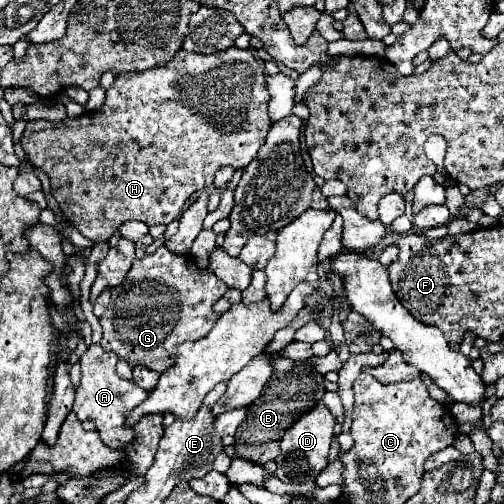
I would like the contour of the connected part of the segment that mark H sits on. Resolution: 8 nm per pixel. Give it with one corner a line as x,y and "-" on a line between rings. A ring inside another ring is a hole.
231,46
231,50
223,50
219,54
195,54
187,50
179,50
165,66
155,68
155,70
145,70
145,72
123,72
115,76
113,86
107,90
105,104
93,112
93,114
83,114
75,120
65,118
61,122
51,122
51,120
33,120
27,122
27,128
21,138
21,146
27,152
27,158
31,164
39,166
51,180
53,196
61,208
61,212
67,216
67,220
89,240
95,244
107,242
113,232
127,220
141,220
147,226
155,224
169,224
171,220
177,220
183,212
183,206
187,198
203,188
209,188
213,184
213,176
219,168
231,166
231,168
245,168
259,152
259,148
265,142
267,130
271,126
269,114
267,114
267,102
269,102
269,92
265,84
265,74
259,68
253,50
239,50
237,46

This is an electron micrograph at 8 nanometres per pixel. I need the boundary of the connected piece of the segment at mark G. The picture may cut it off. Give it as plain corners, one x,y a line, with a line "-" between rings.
165,246
157,252
137,258
123,282
111,290
111,304
103,312
101,326
103,350
115,352
131,366
145,366
163,372
173,364
173,346
205,338
221,316
215,314
215,302
225,294
227,284
205,268
199,270
191,256
171,254

